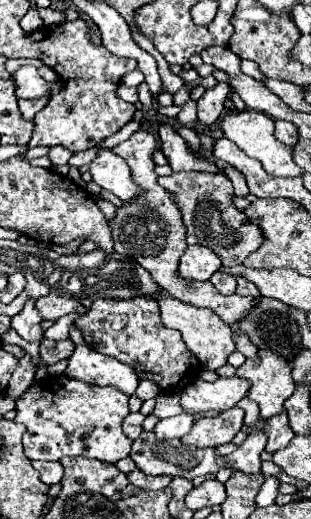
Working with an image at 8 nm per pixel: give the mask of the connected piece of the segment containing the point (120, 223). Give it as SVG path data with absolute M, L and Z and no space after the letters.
M138 130L134 132L126 142L118 144L112 148L112 152L116 152L118 156L122 156L130 170L132 170L132 178L134 182L142 188L140 194L130 200L128 204L124 202L120 208L116 208L116 216L110 220L110 228L112 228L112 238L114 238L114 250L118 254L130 256L136 262L140 262L140 266L144 266L152 278L160 284L160 288L168 290L170 296L184 300L186 304L194 304L198 308L210 308L214 310L226 324L236 324L236 320L240 320L240 316L244 312L248 312L248 308L254 304L254 298L248 296L224 296L220 292L216 292L214 284L210 280L186 280L182 276L178 276L178 260L184 254L186 244L186 226L182 222L182 212L176 206L174 194L164 190L158 184L158 174L154 172L156 164L152 160L152 154L156 150L156 140L152 134Z

